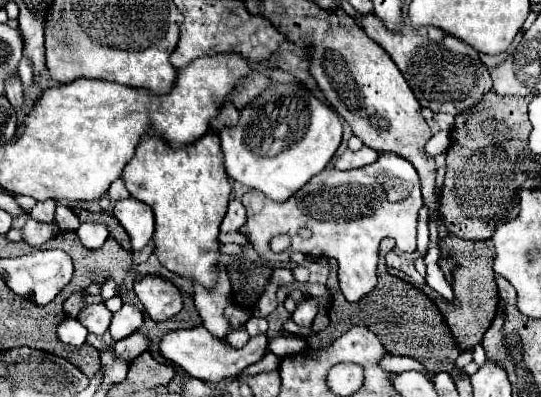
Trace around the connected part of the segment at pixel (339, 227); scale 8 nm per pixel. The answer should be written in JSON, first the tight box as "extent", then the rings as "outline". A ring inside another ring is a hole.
{"extent":[240,153,422,301],"outline":[[[380,153],[380,157],[366,167],[336,171],[332,167],[320,171],[308,185],[296,191],[284,203],[272,201],[260,191],[252,189],[242,197],[242,203],[248,211],[246,223],[240,227],[250,241],[250,245],[260,253],[260,257],[268,263],[288,263],[292,251],[300,251],[304,255],[316,257],[334,257],[340,265],[338,281],[344,297],[348,301],[356,301],[372,291],[378,283],[376,263],[378,263],[378,245],[382,239],[396,239],[398,249],[416,251],[416,219],[418,209],[422,207],[420,179],[416,169],[404,157],[394,153]],[[378,173],[386,173],[390,177],[398,177],[402,181],[412,183],[412,193],[400,203],[388,203],[384,189],[378,185]],[[300,227],[310,227],[312,237],[298,237]],[[276,235],[290,235],[292,245],[284,253],[274,253],[270,249],[270,241]]]}

